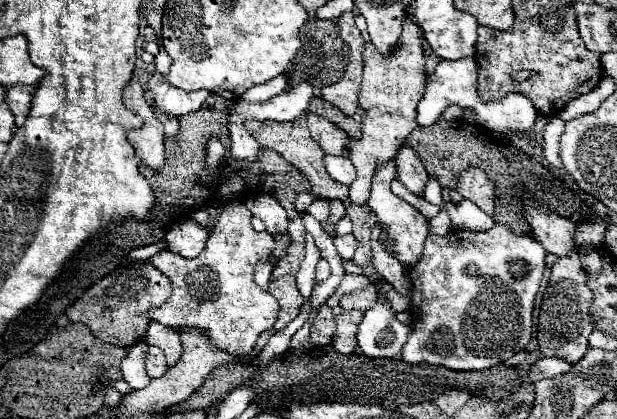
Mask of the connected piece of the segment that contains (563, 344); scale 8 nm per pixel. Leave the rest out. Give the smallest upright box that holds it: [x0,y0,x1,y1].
[536,253,594,363]

